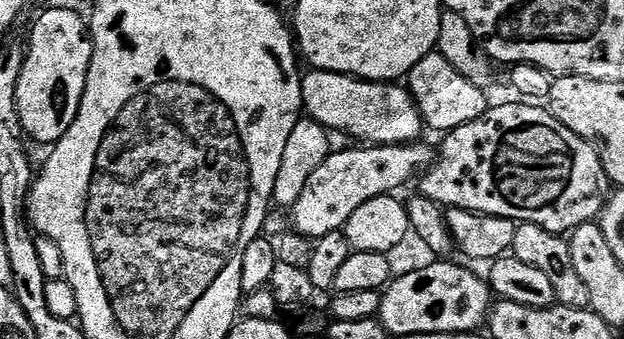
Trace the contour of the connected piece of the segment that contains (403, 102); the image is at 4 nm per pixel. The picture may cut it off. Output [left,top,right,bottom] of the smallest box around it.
[301,70,425,145]

